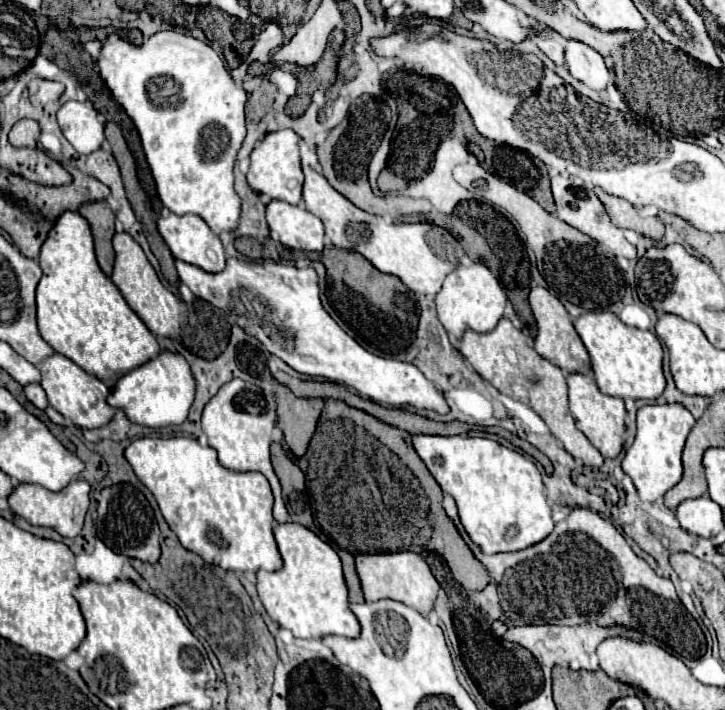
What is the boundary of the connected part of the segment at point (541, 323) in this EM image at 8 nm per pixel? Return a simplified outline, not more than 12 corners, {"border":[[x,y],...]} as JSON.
{"border":[[546,288],[530,290],[538,354],[588,374],[590,356],[570,314]]}

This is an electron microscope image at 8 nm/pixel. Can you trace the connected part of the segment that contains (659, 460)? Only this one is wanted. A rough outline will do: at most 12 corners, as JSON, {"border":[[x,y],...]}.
{"border":[[680,402],[638,410],[622,468],[642,500],[682,478],[696,418]]}

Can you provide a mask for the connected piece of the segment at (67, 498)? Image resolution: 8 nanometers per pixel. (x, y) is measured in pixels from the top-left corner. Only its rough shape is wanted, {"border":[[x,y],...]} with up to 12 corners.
{"border":[[22,482],[8,496],[12,512],[62,536],[80,534],[90,484],[58,492]]}

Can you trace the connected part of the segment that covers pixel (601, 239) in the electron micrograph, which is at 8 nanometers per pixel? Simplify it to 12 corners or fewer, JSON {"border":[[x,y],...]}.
{"border":[[550,168],[556,216],[610,248],[636,258],[592,186]]}

